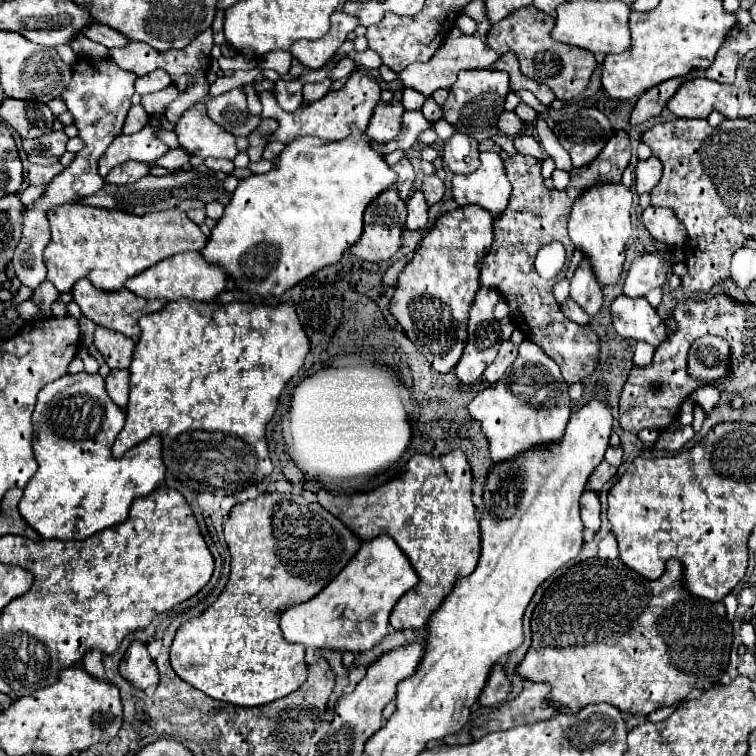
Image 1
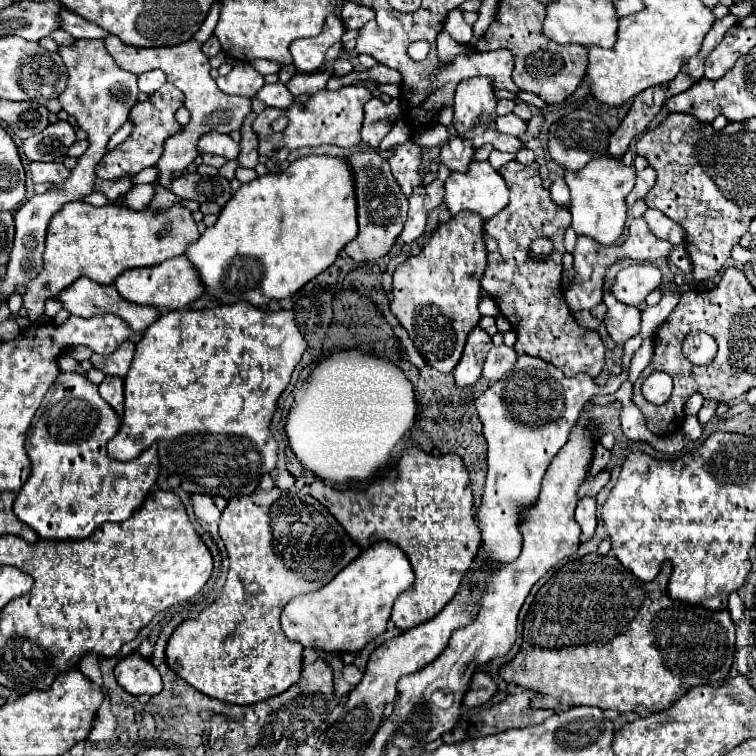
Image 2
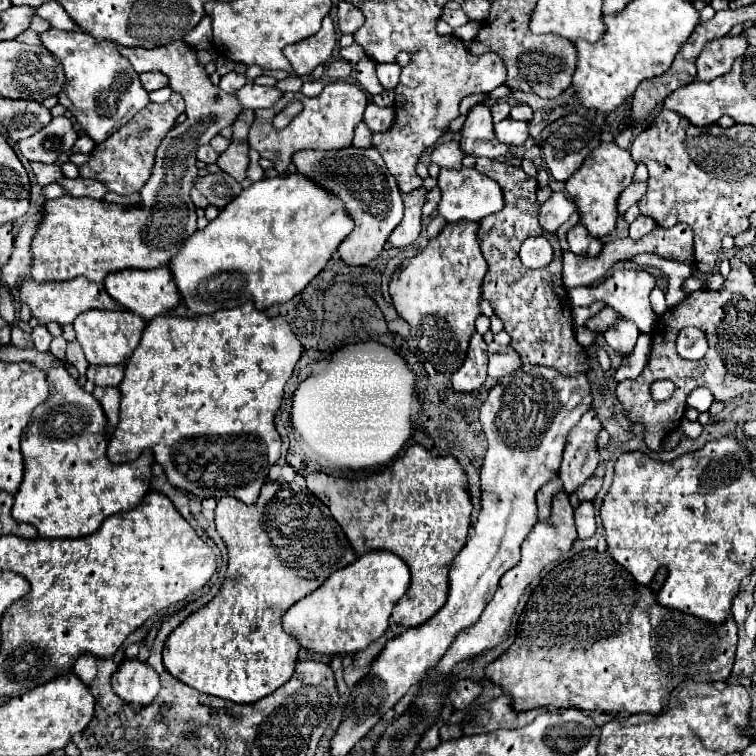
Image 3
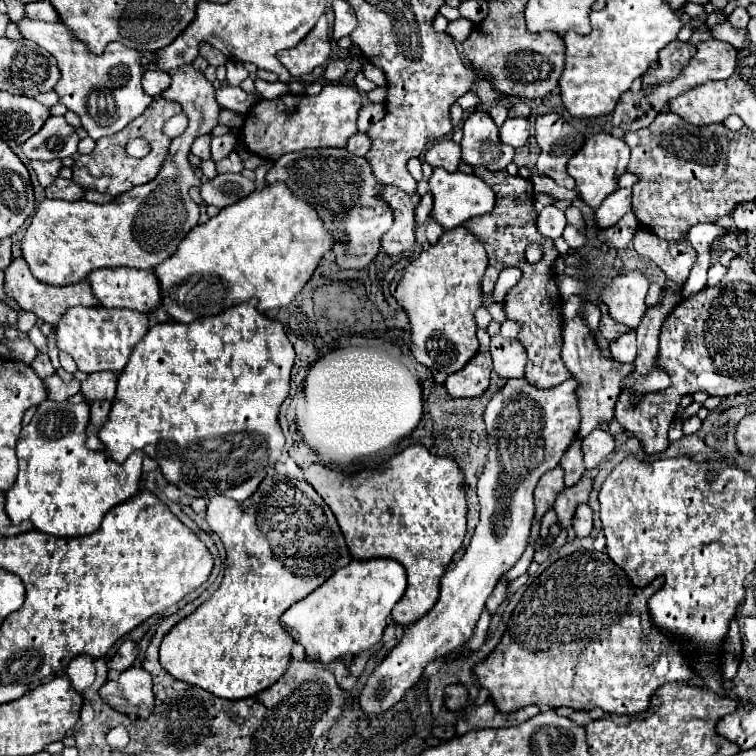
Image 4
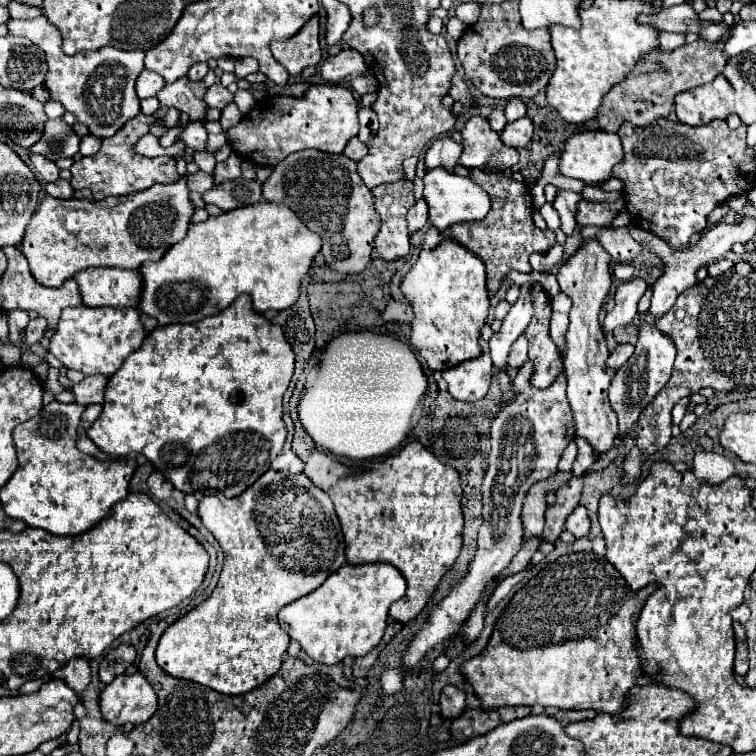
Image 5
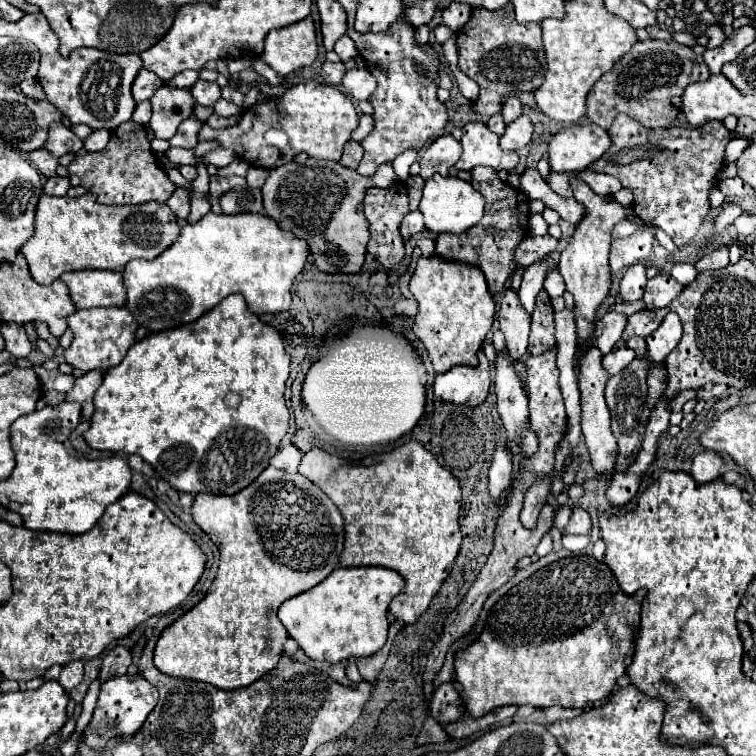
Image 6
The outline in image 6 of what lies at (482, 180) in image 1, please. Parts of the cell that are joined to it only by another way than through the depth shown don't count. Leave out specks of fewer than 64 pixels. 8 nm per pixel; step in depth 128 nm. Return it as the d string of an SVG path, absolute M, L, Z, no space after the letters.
M434 174L432 178L426 180L424 196L420 200L420 212L424 214L424 224L430 232L434 232L434 234L442 234L442 232L460 234L480 222L480 218L484 214L484 198L480 192L476 192L472 188L472 184L460 180L454 174L448 174L448 176Z

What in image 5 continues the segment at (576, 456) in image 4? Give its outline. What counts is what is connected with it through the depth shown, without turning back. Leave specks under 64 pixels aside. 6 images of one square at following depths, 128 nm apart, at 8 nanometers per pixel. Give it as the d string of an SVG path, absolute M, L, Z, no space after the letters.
M556 472L548 480L536 482L528 496L524 498L524 508L522 508L522 524L524 532L528 536L540 534L544 528L545 511L547 508L546 495L550 490L558 490L562 484L566 484L572 478L570 472Z

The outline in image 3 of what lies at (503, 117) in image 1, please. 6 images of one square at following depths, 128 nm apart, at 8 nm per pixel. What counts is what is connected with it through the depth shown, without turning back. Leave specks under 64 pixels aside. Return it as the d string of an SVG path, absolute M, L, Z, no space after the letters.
M504 118L494 126L496 138L508 146L522 146L528 138L528 122L518 122L512 118Z

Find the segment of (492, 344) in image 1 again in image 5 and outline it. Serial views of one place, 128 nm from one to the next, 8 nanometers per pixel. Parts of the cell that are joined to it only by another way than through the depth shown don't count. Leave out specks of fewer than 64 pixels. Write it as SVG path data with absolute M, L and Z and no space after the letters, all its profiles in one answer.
M484 350L474 360L466 360L448 372L442 372L442 378L448 384L448 392L456 400L476 402L488 394L490 380L492 380L492 360L490 352Z

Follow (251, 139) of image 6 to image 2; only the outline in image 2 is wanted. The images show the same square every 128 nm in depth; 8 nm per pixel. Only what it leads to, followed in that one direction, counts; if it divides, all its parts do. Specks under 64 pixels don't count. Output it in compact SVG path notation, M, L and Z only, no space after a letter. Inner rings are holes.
M342 86L338 90L324 88L316 94L312 94L306 102L294 102L286 110L264 108L264 112L258 114L258 118L252 124L252 128L258 136L258 152L262 156L284 162L284 158L288 158L288 154L292 150L302 148L302 146L318 148L324 144L332 144L338 148L352 148L356 144L360 144L360 126L362 126L362 118L364 118L364 104L370 98L372 98L372 92L364 86ZM278 114L286 114L290 122L284 132L276 134L270 128L268 116L278 116Z

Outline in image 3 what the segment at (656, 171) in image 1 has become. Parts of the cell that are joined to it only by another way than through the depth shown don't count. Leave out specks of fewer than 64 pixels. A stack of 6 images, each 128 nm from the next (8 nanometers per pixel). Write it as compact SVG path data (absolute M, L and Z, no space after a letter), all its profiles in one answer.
M634 182L634 184L630 184L622 194L620 194L620 200L618 200L618 214L622 216L630 206L634 206L642 196L644 196L644 192L646 192L646 182Z

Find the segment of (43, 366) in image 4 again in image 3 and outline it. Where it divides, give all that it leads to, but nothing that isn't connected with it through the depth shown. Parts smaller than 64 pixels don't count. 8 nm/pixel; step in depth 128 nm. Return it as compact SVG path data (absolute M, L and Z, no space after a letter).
M62 366L48 368L46 380L50 384L50 396L32 412L32 420L22 436L24 478L14 494L12 518L36 526L42 538L82 538L96 532L110 514L132 510L142 502L144 494L148 492L154 458L150 450L144 450L134 462L112 464L106 458L106 422L100 404L92 398L92 394L84 392Z

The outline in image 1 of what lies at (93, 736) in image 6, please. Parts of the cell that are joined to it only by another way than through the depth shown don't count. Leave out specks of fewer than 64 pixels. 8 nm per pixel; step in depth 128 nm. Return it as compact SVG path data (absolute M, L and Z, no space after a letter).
M142 642L130 644L124 660L120 662L120 674L140 690L146 690L148 686L156 686L160 682L156 664L148 654L146 644Z

